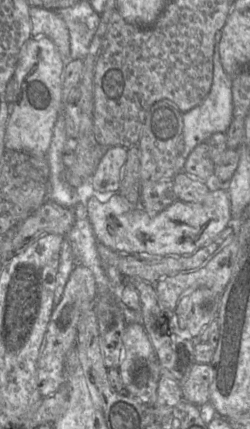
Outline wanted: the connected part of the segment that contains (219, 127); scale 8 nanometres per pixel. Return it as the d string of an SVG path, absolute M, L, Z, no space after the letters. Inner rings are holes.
M217 31L215 34L213 79L210 91L199 105L182 115L183 130L181 136L184 140L184 150L179 156L188 157L198 144L205 142L214 133L226 133L231 124L233 117L232 79L226 74L220 59L219 42L221 31Z

